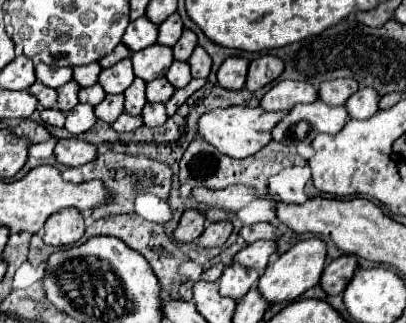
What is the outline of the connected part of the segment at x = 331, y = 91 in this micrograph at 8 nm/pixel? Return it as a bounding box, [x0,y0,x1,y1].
[319,79,359,105]

